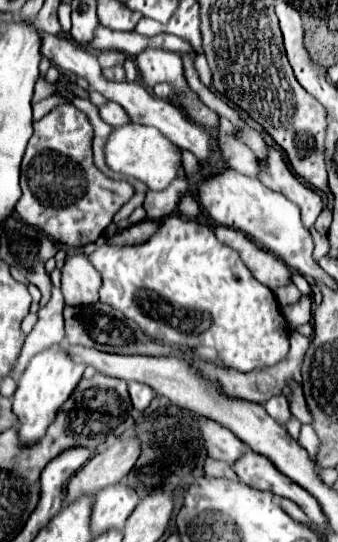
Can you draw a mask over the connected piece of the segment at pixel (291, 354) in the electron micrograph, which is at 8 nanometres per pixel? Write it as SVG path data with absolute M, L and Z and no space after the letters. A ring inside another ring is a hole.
M292 331L290 333L290 351L288 351L288 357L282 359L280 363L272 365L272 367L266 367L266 369L260 369L260 371L252 371L252 373L238 373L238 371L232 371L232 369L224 369L224 367L214 367L210 363L202 363L202 361L194 361L198 365L198 369L208 377L208 379L214 379L218 381L224 389L226 389L226 395L232 395L232 397L242 397L242 399L248 399L248 401L254 401L254 403L266 403L272 395L290 395L290 389L288 389L288 381L290 379L296 379L300 383L300 363L302 363L302 357L304 357L304 351L308 349L308 339L304 335L300 335L298 331Z

